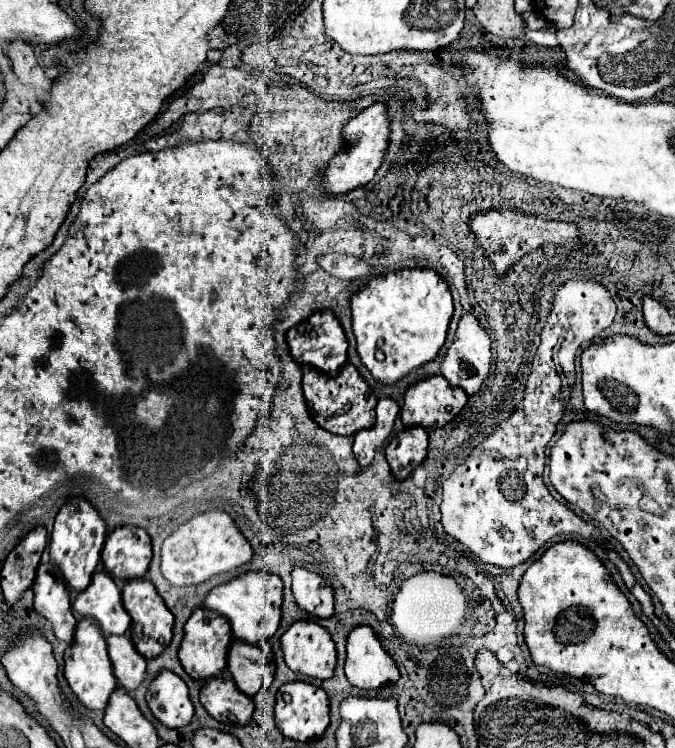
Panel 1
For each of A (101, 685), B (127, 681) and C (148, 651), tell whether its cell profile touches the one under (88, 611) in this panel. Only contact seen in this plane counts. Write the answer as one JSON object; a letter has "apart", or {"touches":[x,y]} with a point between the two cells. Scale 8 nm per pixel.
{"A":{"touches":[96,624]},"B":{"touches":[117,634]},"C":{"touches":[126,612]}}

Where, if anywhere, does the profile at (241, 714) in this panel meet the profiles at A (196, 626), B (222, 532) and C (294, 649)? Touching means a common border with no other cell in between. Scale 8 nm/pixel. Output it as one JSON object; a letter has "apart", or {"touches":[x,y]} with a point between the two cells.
{"A":{"touches":[211,678]},"B":"apart","C":"apart"}

